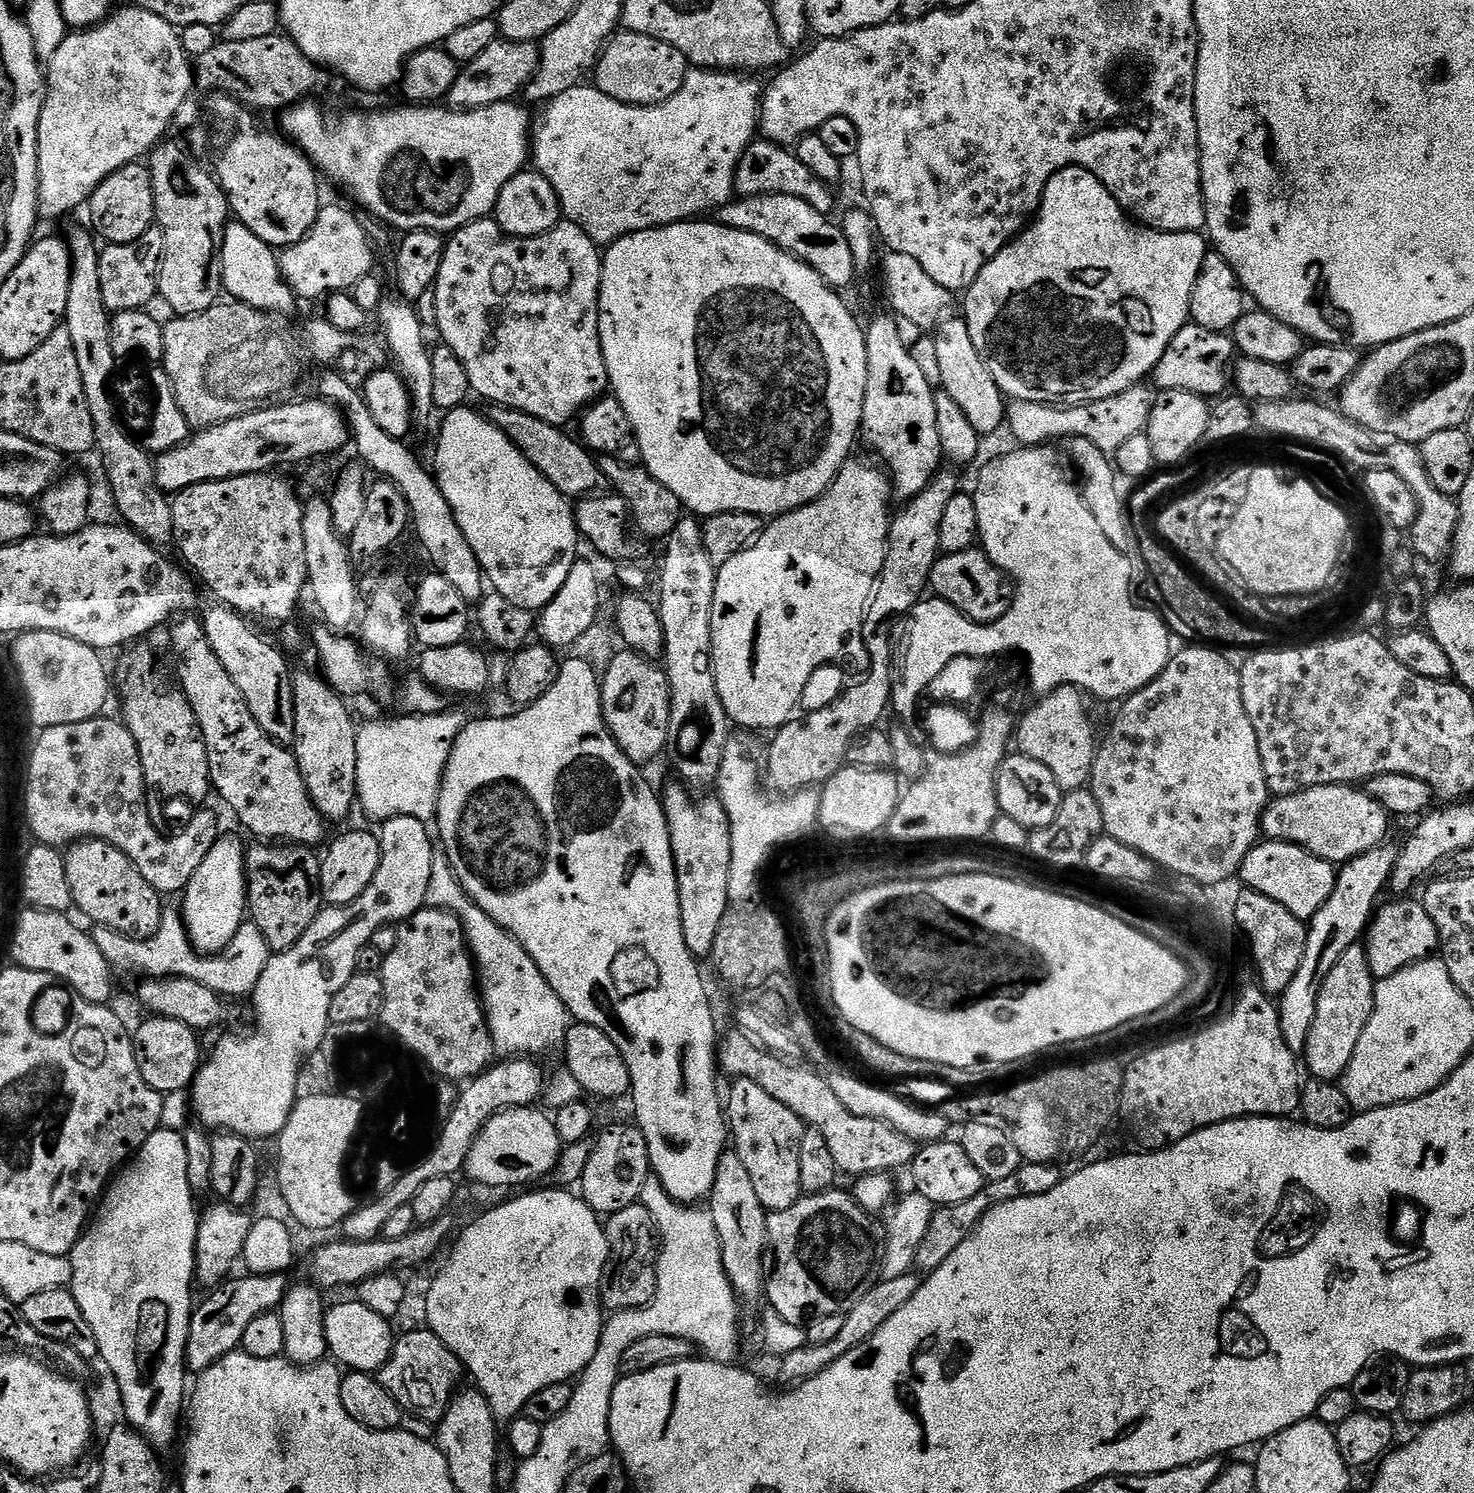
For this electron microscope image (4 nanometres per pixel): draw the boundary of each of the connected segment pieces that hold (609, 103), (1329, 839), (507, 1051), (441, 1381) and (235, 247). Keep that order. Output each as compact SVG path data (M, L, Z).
M692 70L682 82L678 94L666 102L654 106L640 108L637 104L623 104L606 94L602 94L595 86L577 86L556 96L547 105L544 117L540 120L540 129L535 129L534 143L530 148L530 160L535 171L540 172L554 186L560 199L563 215L571 223L580 225L584 233L598 246L612 244L622 236L632 232L641 232L647 228L663 228L665 224L679 224L685 220L703 217L704 212L715 213L726 204L731 204L736 192L736 167L744 157L748 145L752 143L758 132L760 118L760 101L762 84L759 79L749 78L744 74L733 74L723 70Z
M1351 784L1314 786L1289 796L1277 796L1260 820L1267 839L1297 844L1334 866L1347 864L1370 850L1381 847L1388 836L1390 814L1363 787Z
M440 846L432 850L430 886L426 886L424 903L427 907L440 908L460 917L478 973L478 991L484 1015L488 1017L493 1053L500 1058L540 1058L551 1048L559 1049L570 1024L568 1007L558 994L554 994L534 958L526 954L524 947L508 931L490 919L482 906L468 897L452 872L448 855Z
M430 1330L423 1331L408 1332L393 1343L390 1358L380 1367L378 1379L409 1417L439 1422L444 1419L453 1396L461 1387L460 1379L465 1379L466 1373L460 1359L448 1349L442 1338Z
M229 222L224 226L224 237L220 243L220 283L233 301L249 304L263 312L289 314L298 305L298 297L293 294L280 277L280 261L277 249L271 248L262 238L250 234L246 226L239 222Z

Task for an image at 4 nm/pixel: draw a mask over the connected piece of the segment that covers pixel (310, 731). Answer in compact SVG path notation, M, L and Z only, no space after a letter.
M297 671L292 677L296 714L294 755L316 809L324 815L325 821L344 822L358 804L358 724L352 721L344 705L347 704L345 697L339 696L323 675L313 672Z

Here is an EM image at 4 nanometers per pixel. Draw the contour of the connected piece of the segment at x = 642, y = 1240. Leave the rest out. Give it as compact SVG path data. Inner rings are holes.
M637 1202L607 1217L604 1229L608 1239L608 1260L600 1283L600 1302L609 1313L644 1308L656 1293L656 1257L658 1233L656 1223L643 1204Z

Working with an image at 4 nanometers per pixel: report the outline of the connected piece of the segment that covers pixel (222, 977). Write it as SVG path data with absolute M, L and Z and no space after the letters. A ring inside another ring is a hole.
M165 911L160 931L149 940L131 940L129 936L118 934L109 928L97 927L94 932L98 950L106 954L117 969L125 968L128 972L141 972L144 978L163 978L165 976L181 976L194 982L202 982L202 986L210 986L221 997L251 997L258 986L258 978L262 978L262 970L266 970L270 949L262 930L251 922L246 922L234 934L230 946L215 954L196 951L188 936L188 928L184 925L183 915L179 911Z

